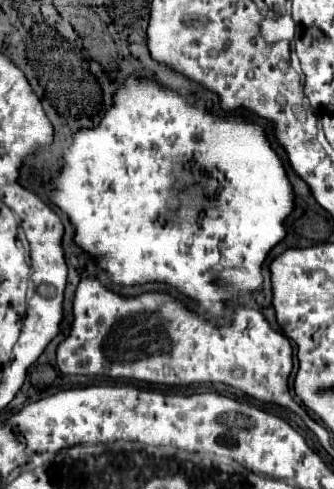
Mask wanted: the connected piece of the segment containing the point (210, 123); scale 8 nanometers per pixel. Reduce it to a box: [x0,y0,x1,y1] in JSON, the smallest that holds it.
[51,76,293,318]

